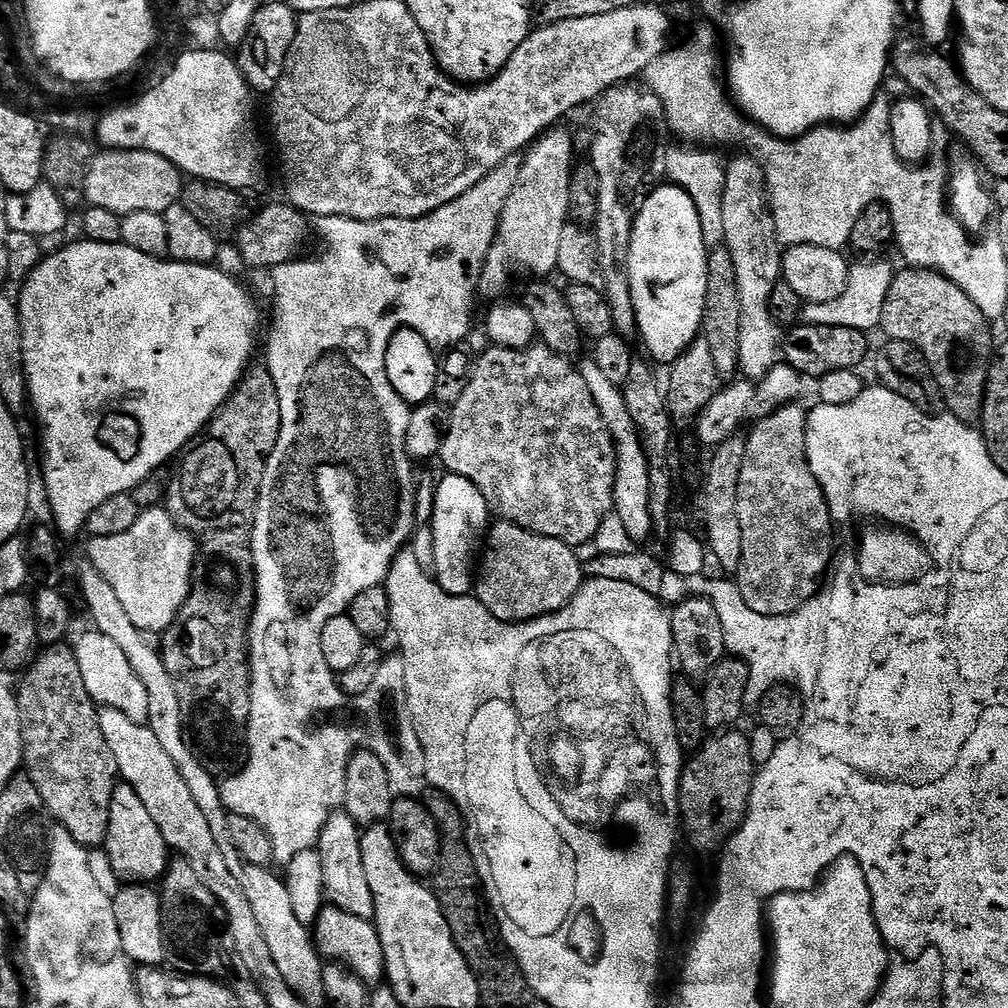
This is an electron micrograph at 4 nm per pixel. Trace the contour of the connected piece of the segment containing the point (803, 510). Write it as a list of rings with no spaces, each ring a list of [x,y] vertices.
[[[799,403],[787,404],[779,408],[777,412],[763,416],[761,420],[757,420],[751,425],[752,433],[747,433],[746,436],[746,458],[742,458],[742,470],[738,474],[738,524],[742,526],[742,562],[739,570],[734,573],[734,582],[739,586],[746,606],[750,606],[750,610],[754,610],[763,616],[789,616],[791,612],[796,612],[806,602],[810,602],[821,591],[822,585],[834,564],[834,556],[832,560],[834,521],[828,509],[826,498],[822,494],[822,486],[818,486],[818,478],[814,478],[814,474],[810,470],[810,462],[806,454],[808,412],[805,409],[800,409],[800,407]]]

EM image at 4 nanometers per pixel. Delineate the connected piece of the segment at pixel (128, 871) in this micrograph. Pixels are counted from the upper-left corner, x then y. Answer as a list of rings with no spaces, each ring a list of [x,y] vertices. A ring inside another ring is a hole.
[[[123,782],[117,783],[110,802],[106,851],[110,866],[114,866],[114,874],[118,874],[125,885],[151,885],[163,877],[170,863],[170,849],[162,838],[162,830],[158,830],[154,818],[150,818],[142,798],[138,798],[131,786]]]

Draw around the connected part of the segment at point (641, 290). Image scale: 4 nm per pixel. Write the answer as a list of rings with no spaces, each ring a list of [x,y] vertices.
[[[665,183],[644,197],[639,205],[632,227],[628,277],[630,294],[634,298],[636,326],[639,339],[644,339],[648,352],[663,366],[670,366],[698,339],[704,327],[706,306],[706,274],[708,273],[709,246],[702,238],[702,222],[698,222],[698,209],[686,190]]]

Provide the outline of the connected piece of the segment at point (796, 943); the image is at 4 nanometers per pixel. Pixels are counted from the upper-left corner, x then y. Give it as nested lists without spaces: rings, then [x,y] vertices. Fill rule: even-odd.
[[[840,856],[832,860],[832,874],[828,882],[824,882],[816,894],[812,890],[803,894],[786,894],[786,902],[782,902],[778,914],[766,914],[766,922],[774,922],[770,929],[770,971],[776,976],[804,976],[804,980],[812,980],[812,976],[820,976],[828,988],[820,988],[820,996],[824,992],[832,992],[832,976],[848,976],[848,996],[868,996],[876,987],[880,972],[884,972],[884,948],[880,948],[880,927],[874,918],[874,900],[870,900],[870,889],[866,886],[866,878],[858,870],[853,856]]]

